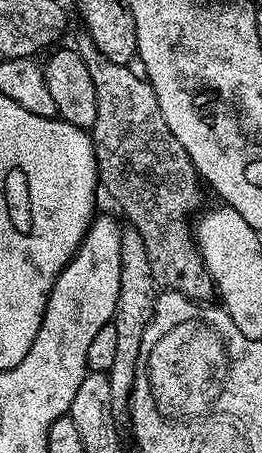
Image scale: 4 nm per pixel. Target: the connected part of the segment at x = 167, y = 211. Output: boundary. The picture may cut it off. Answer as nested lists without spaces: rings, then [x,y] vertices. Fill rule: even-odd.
[[[77,34],[74,49],[90,72],[97,96],[97,119],[90,133],[99,185],[128,217],[127,225],[139,232],[157,287],[203,303],[213,297],[214,287],[190,229],[190,219],[201,209],[202,179],[186,148],[170,132],[147,78],[134,76],[128,66],[106,60],[88,34]]]

